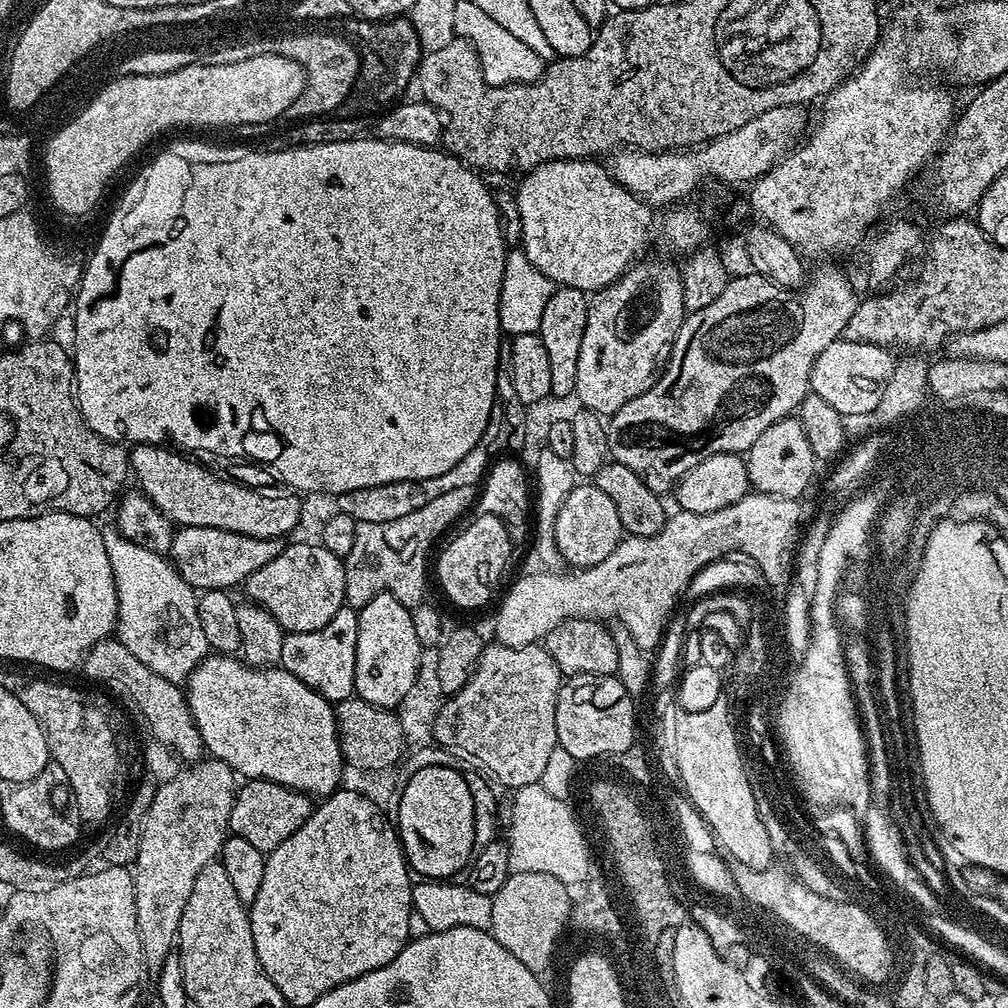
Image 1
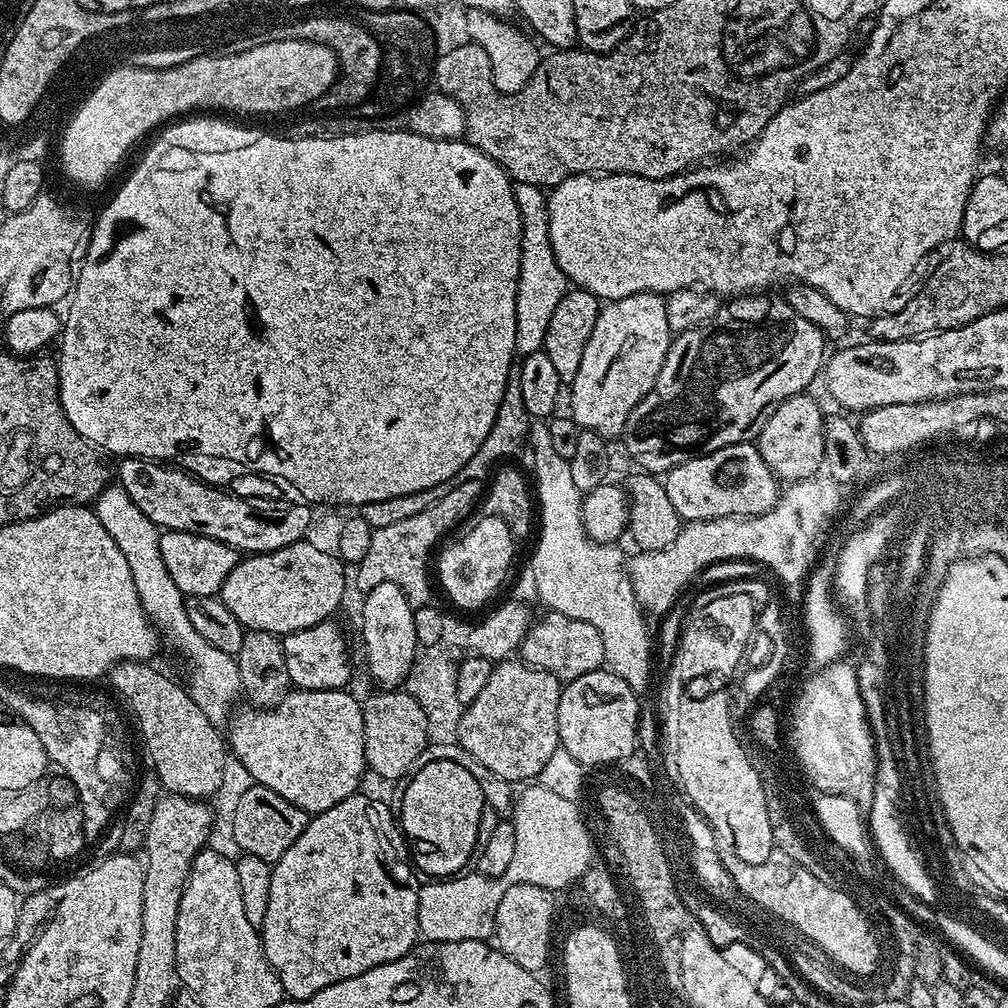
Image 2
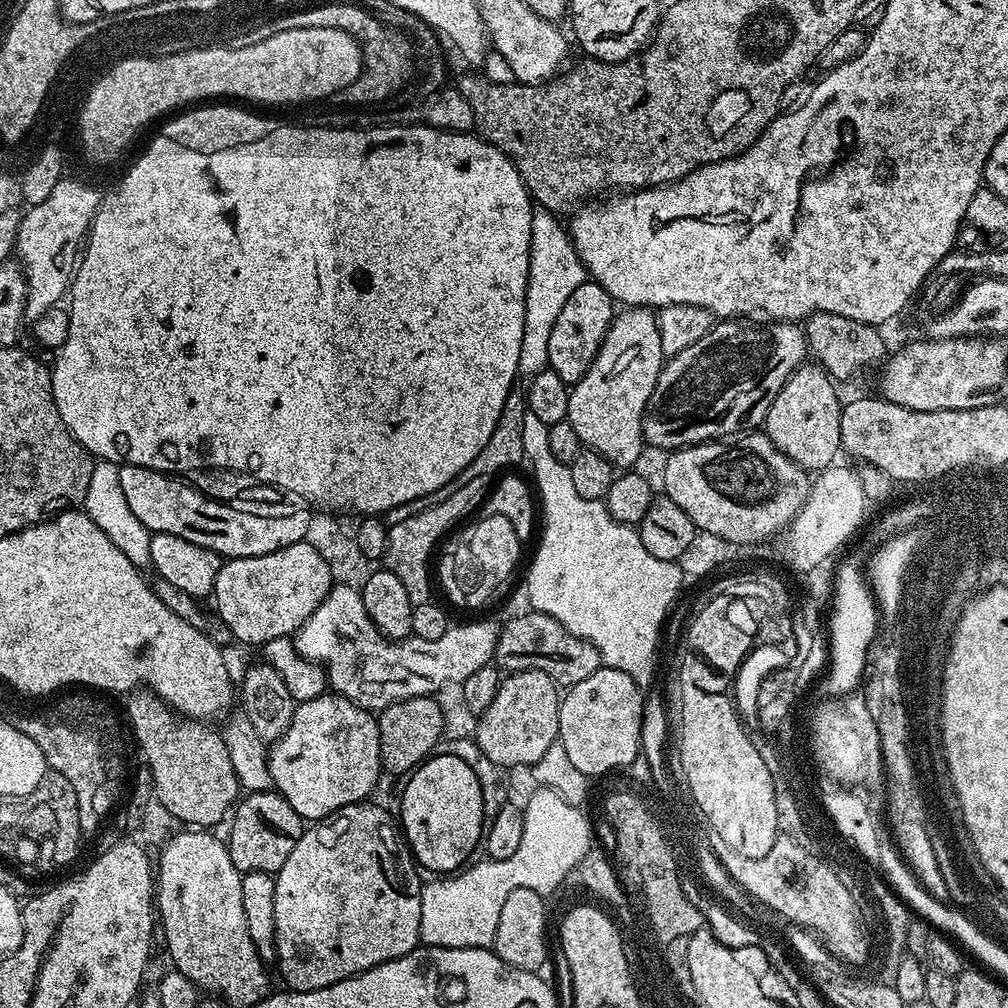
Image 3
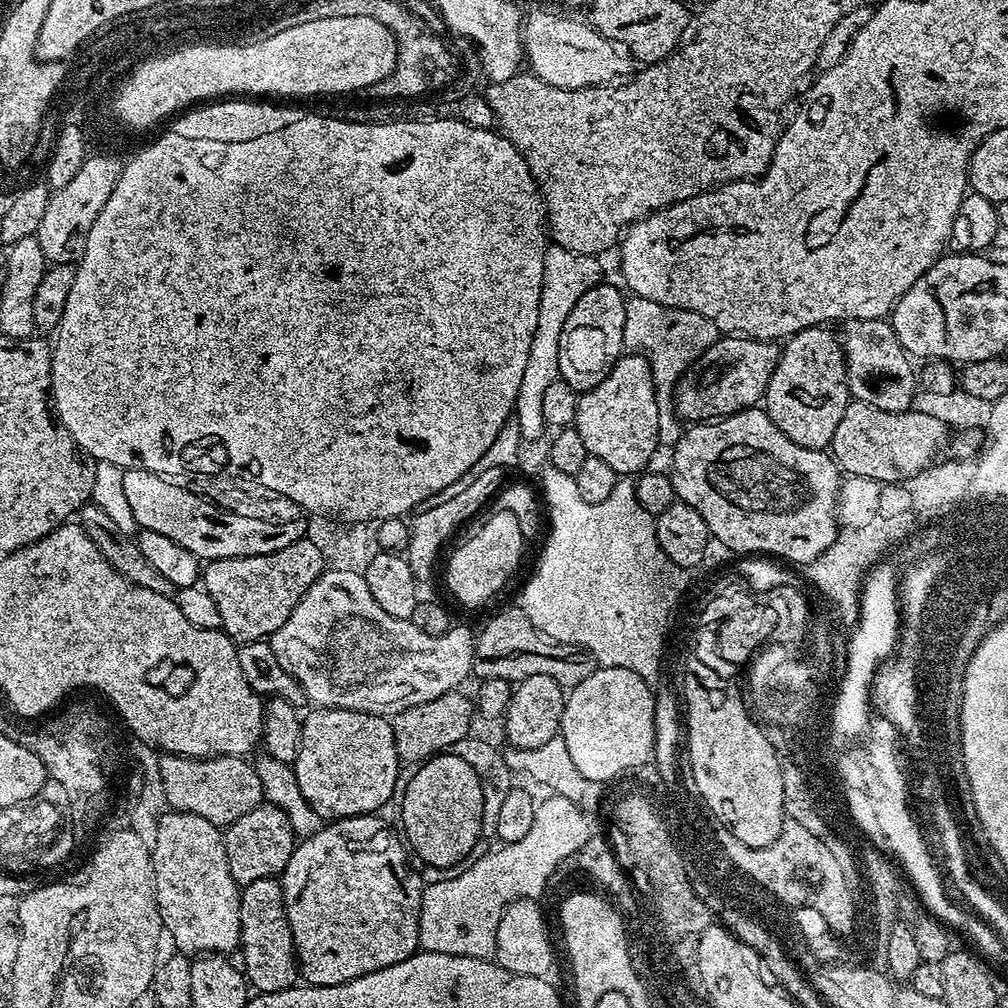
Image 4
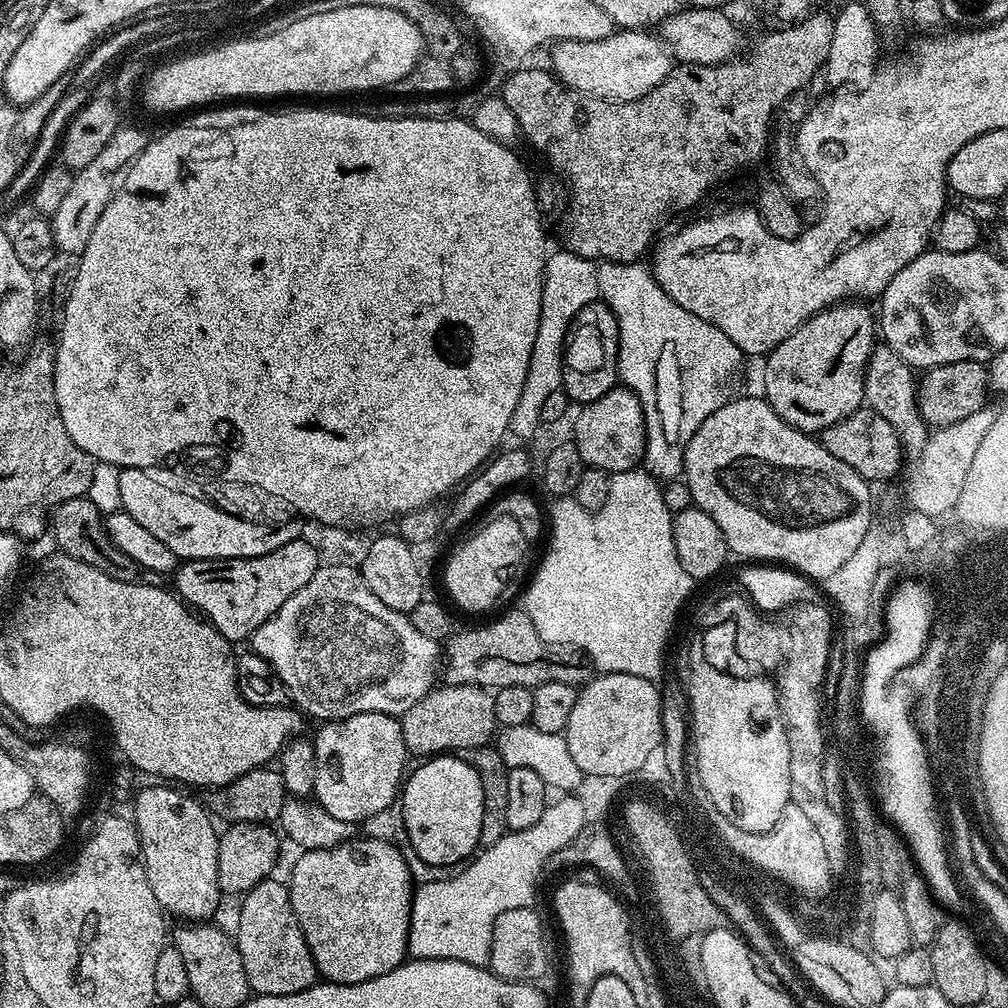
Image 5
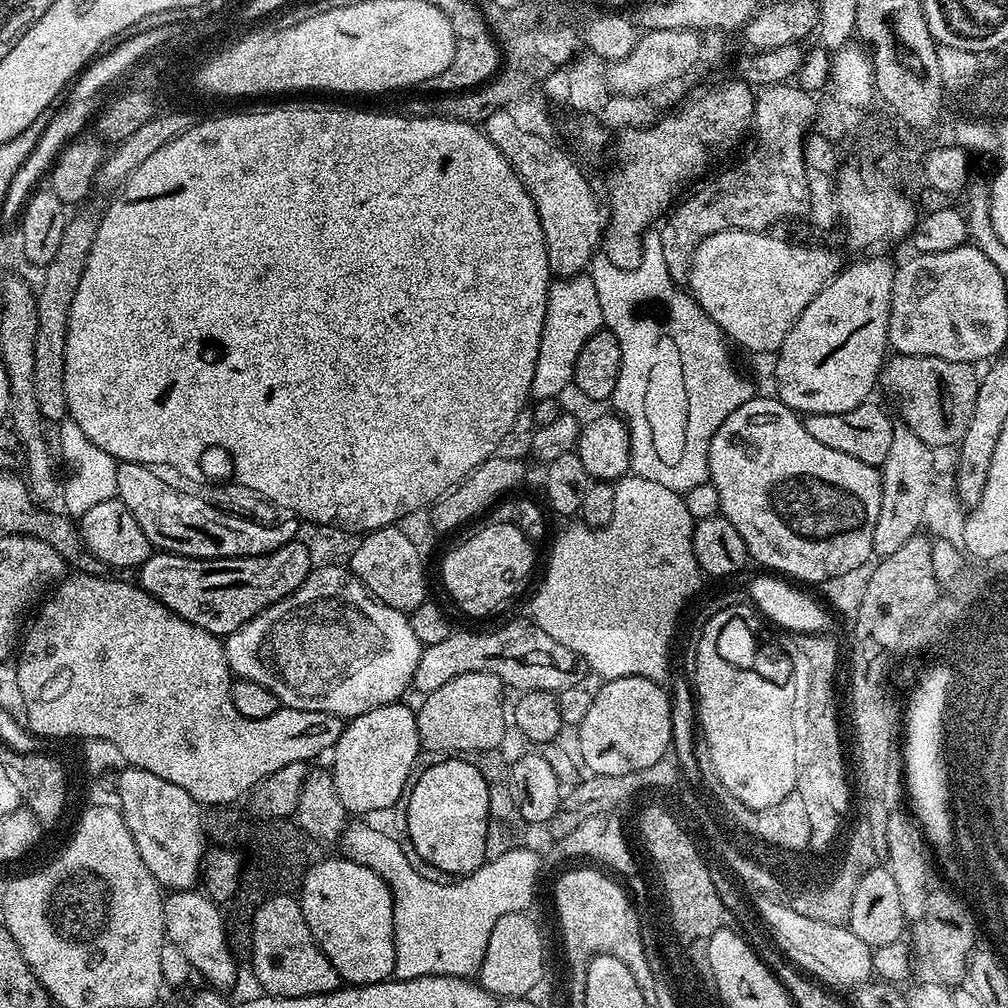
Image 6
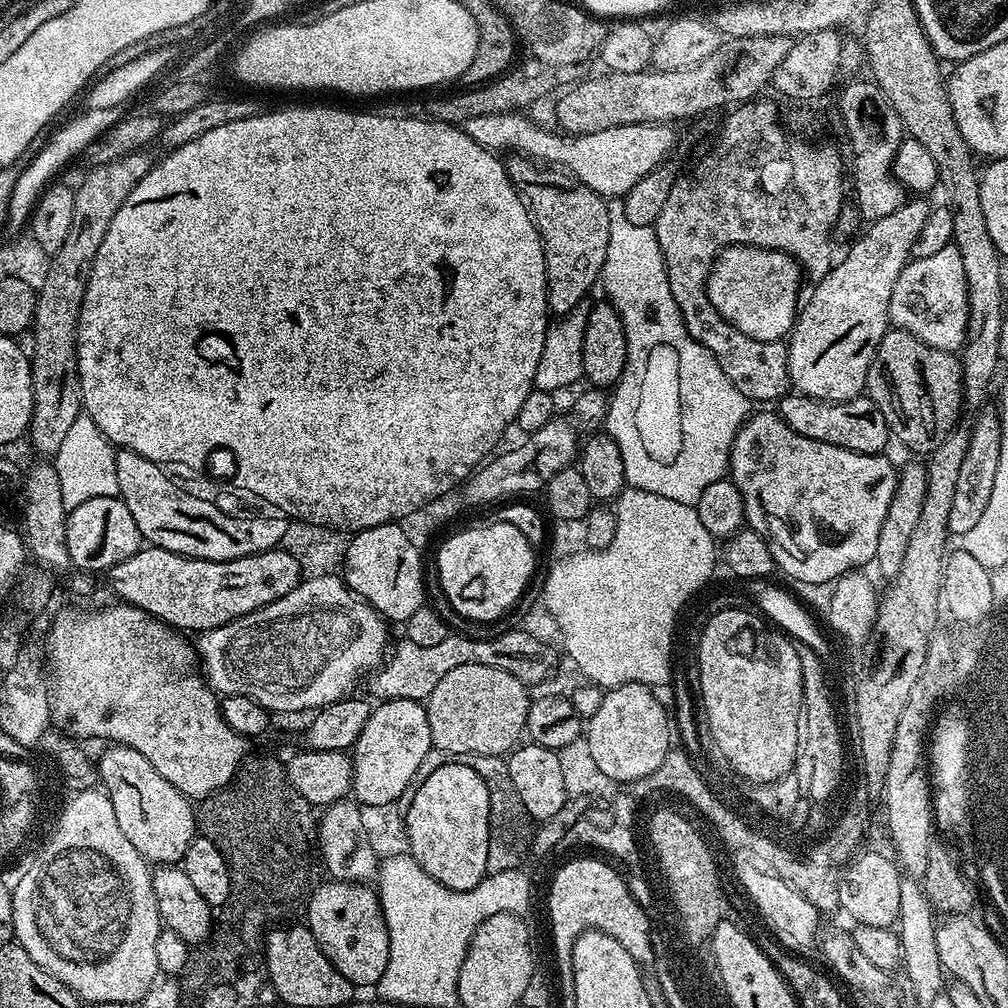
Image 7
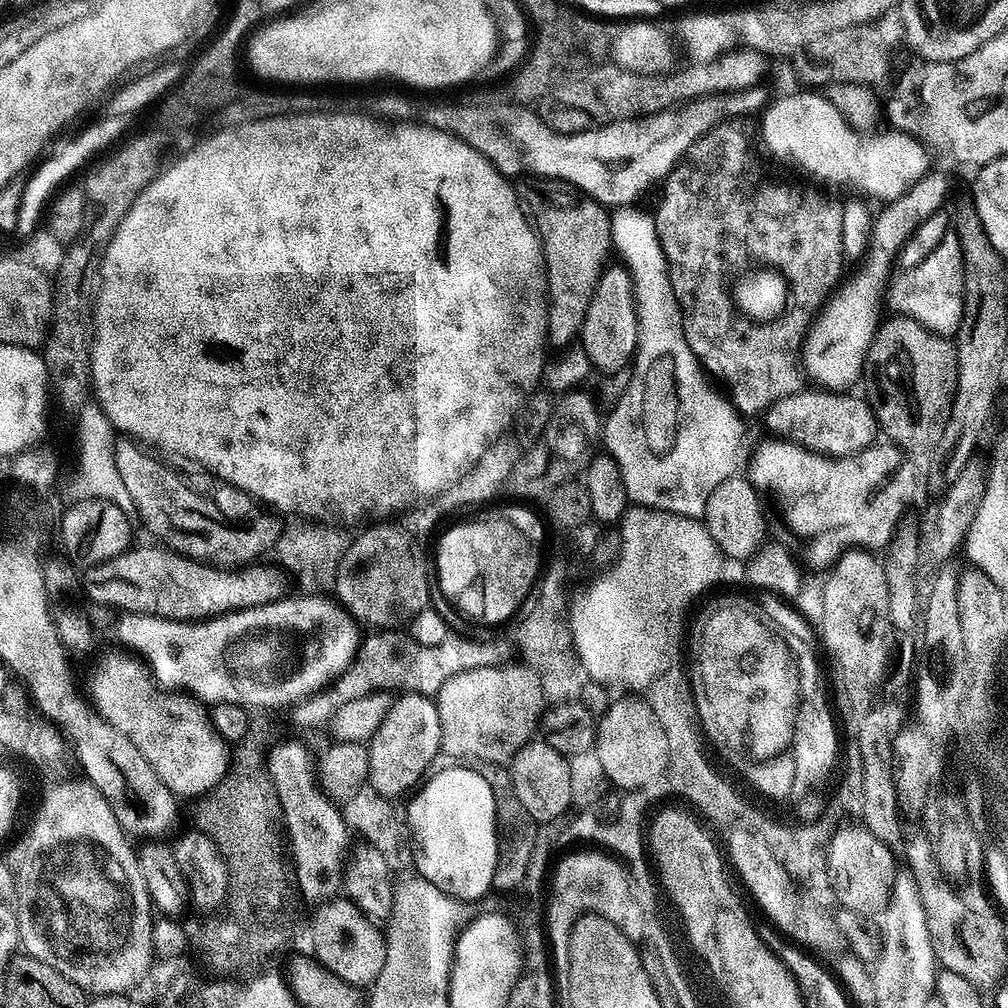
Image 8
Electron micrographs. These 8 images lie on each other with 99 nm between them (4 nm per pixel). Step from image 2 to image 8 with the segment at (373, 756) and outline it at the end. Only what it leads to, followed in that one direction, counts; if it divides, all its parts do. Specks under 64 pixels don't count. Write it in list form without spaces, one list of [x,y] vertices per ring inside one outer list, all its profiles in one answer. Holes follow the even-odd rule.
[[[527,663],[490,664],[478,670],[466,670],[462,674],[454,674],[454,678],[446,678],[442,690],[434,699],[438,716],[442,722],[443,755],[453,756],[456,762],[481,760],[491,764],[507,765],[526,746],[528,741],[537,735],[546,711],[546,684],[541,673]]]

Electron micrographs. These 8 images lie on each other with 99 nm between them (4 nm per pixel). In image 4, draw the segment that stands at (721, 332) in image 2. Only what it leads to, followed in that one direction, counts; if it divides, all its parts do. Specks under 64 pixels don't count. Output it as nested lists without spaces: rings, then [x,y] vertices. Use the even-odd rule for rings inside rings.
[[[735,334],[721,335],[715,342],[709,346],[708,349],[698,357],[694,363],[689,366],[683,374],[680,376],[679,382],[676,383],[674,389],[674,412],[681,421],[684,422],[711,422],[713,420],[719,420],[721,416],[733,416],[735,412],[741,412],[747,408],[757,407],[764,399],[764,391],[766,386],[770,382],[770,374],[774,374],[774,366],[780,361],[780,348],[775,343],[766,340],[750,340],[746,336],[737,336]]]

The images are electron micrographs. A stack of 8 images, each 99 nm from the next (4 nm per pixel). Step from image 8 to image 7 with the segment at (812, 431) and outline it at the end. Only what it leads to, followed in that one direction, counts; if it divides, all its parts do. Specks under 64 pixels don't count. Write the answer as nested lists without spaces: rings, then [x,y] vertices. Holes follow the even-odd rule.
[[[789,394],[779,401],[778,415],[786,422],[786,426],[790,426],[790,430],[851,452],[860,452],[860,436],[864,438],[864,444],[872,444],[872,440],[876,440],[876,446],[882,442],[885,449],[890,444],[890,433],[886,418],[882,418],[882,410],[878,410],[878,406],[874,406],[874,402],[864,394],[846,402],[826,402],[809,396]]]

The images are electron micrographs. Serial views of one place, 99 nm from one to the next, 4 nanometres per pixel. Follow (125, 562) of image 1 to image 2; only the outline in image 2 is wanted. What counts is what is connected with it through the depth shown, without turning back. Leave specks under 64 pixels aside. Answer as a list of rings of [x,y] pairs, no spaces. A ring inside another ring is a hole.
[[[118,482],[109,483],[108,487],[100,491],[94,501],[94,511],[98,522],[106,526],[106,534],[118,542],[118,550],[126,557],[126,563],[130,566],[130,574],[134,578],[134,586],[138,592],[138,598],[142,602],[144,612],[148,615],[148,621],[153,629],[173,648],[181,652],[188,659],[188,680],[186,687],[188,693],[198,702],[202,714],[210,723],[224,726],[229,723],[233,713],[232,702],[241,695],[240,675],[238,666],[233,656],[210,646],[194,626],[190,626],[190,618],[186,618],[185,595],[178,586],[174,586],[174,578],[166,571],[162,563],[160,550],[160,532],[156,524],[134,506],[130,494]]]

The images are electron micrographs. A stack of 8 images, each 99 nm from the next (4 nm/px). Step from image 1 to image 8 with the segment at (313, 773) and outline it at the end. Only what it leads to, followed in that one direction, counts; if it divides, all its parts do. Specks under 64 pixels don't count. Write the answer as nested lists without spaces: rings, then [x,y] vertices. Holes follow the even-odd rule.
[[[417,692],[397,695],[390,708],[390,714],[386,714],[385,721],[372,735],[368,747],[371,762],[368,778],[371,787],[389,798],[397,798],[396,796],[402,795],[403,792],[411,793],[433,767],[431,764],[435,762],[436,755],[441,755],[441,742],[442,722],[438,716],[435,699]]]

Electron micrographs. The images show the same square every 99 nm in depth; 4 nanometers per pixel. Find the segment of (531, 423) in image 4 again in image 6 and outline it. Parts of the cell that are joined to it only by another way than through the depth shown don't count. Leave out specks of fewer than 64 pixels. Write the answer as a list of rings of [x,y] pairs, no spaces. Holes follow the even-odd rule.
[[[591,275],[566,276],[549,283],[542,342],[538,342],[538,362],[534,362],[533,401],[563,397],[563,392],[573,383],[574,366],[582,346],[603,328],[602,305],[598,303],[598,289]]]

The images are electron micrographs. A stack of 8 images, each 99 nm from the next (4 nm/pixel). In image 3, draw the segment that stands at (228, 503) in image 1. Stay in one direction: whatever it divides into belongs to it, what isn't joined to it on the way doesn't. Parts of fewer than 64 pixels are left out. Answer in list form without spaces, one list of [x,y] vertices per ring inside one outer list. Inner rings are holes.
[[[125,464],[120,469],[120,477],[122,491],[126,493],[126,503],[130,505],[130,510],[136,515],[138,522],[142,522],[142,526],[146,526],[149,532],[186,538],[186,542],[194,542],[194,546],[214,550],[224,558],[261,556],[296,544],[306,534],[313,515],[312,512],[297,512],[297,516],[285,516],[272,521],[231,511],[223,499],[211,500],[210,497],[203,496],[198,489],[176,480],[180,478],[175,475],[156,472],[146,466]]]

